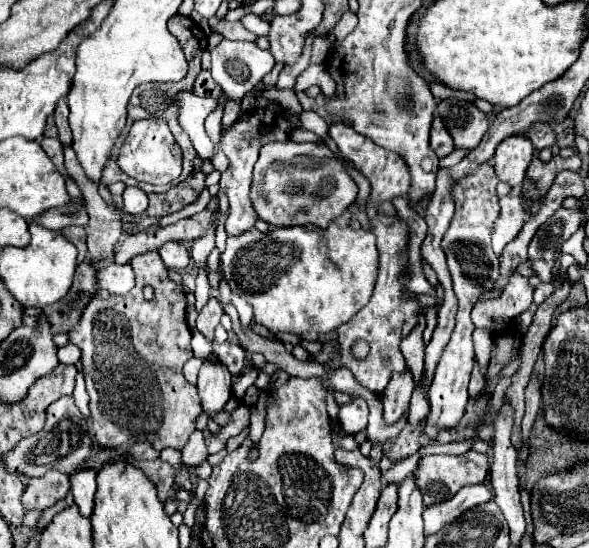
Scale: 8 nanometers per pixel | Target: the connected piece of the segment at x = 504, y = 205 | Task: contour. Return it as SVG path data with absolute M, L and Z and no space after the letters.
M508 194L500 198L500 208L502 208L502 216L494 226L494 238L492 238L492 246L494 246L494 252L498 252L498 256L502 248L518 236L518 232L526 222L526 212L516 194Z

